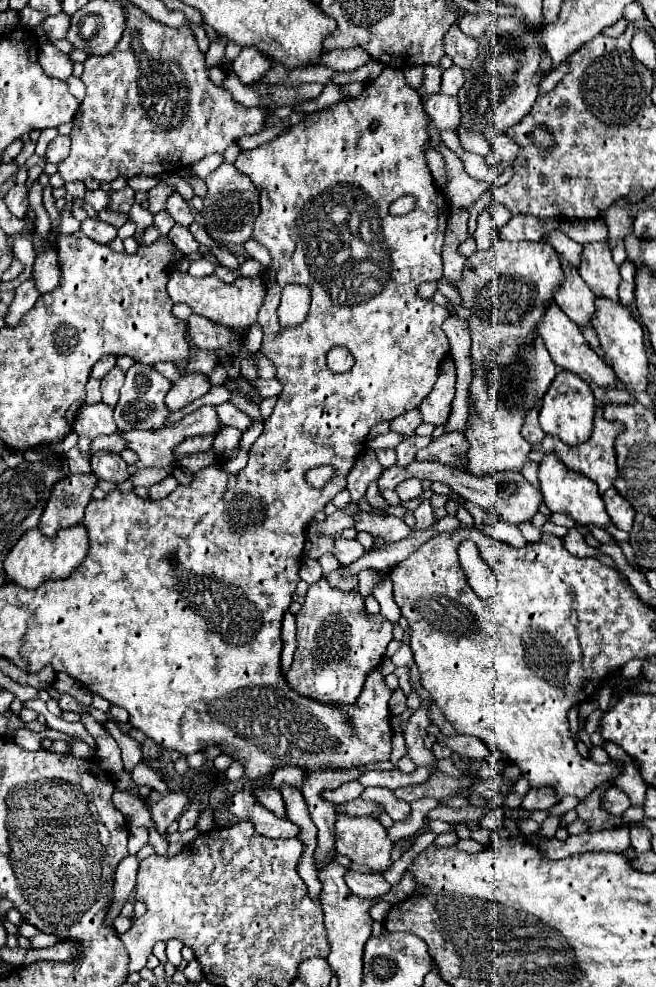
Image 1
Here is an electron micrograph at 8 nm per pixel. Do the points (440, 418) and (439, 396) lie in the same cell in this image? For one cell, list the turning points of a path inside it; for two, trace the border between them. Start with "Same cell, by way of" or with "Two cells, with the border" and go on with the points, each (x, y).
Same cell, by way of (436, 408)

